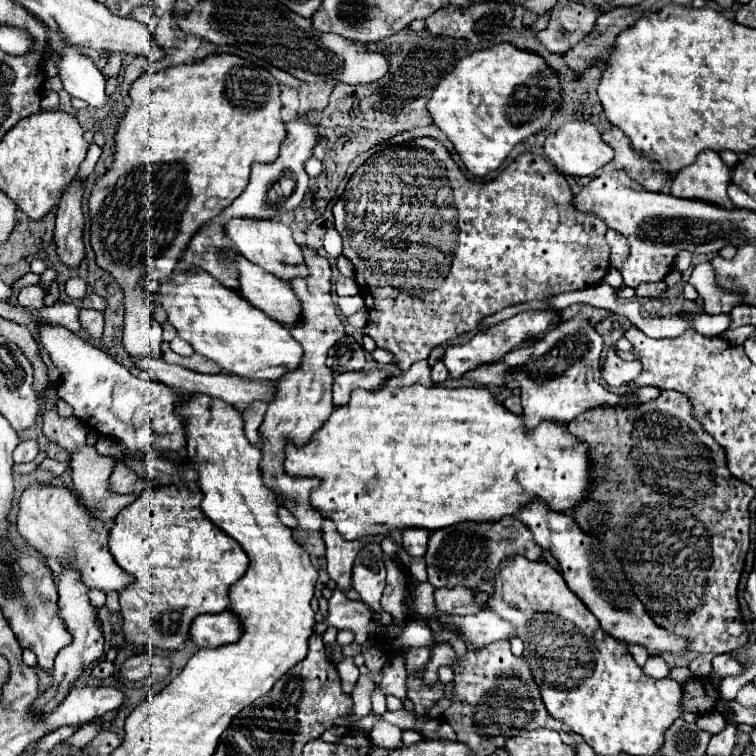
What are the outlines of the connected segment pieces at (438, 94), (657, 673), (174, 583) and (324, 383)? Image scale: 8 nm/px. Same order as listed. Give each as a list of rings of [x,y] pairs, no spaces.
[[[500,42],[462,58],[436,86],[428,110],[434,124],[454,142],[466,168],[474,176],[486,176],[500,168],[518,142],[554,120],[564,96],[560,86],[558,72],[540,54]]]
[[[650,658],[646,664],[644,664],[644,672],[648,676],[654,676],[654,678],[664,678],[668,676],[668,664],[664,662],[664,658]]]
[[[172,482],[156,490],[144,490],[134,504],[128,504],[114,518],[110,530],[110,552],[116,564],[134,576],[134,584],[126,586],[120,592],[120,614],[122,614],[122,632],[126,642],[138,646],[156,646],[164,650],[180,650],[190,638],[192,618],[200,614],[216,614],[228,608],[228,590],[248,568],[246,552],[230,538],[222,534],[208,518],[202,516],[200,500],[204,498],[196,482]]]
[[[302,246],[302,254],[306,258],[308,276],[306,278],[294,278],[294,282],[288,282],[294,290],[296,298],[302,302],[302,322],[298,326],[290,328],[290,334],[294,340],[304,348],[304,356],[298,368],[292,372],[286,372],[276,382],[276,394],[274,402],[270,402],[268,412],[264,416],[264,422],[260,426],[260,434],[264,436],[264,448],[262,448],[262,474],[266,486],[282,500],[282,504],[298,518],[298,528],[320,532],[322,530],[322,516],[310,506],[310,490],[318,486],[318,480],[310,478],[292,478],[284,474],[282,462],[284,462],[284,444],[286,440],[292,440],[294,444],[304,444],[310,440],[310,436],[326,422],[326,418],[332,412],[332,370],[326,366],[328,350],[346,334],[344,324],[340,322],[336,314],[336,304],[332,300],[332,270],[328,264],[328,258],[322,258],[316,250]]]

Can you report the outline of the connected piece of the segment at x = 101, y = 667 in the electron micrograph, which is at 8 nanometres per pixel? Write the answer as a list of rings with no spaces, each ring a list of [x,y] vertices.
[[[98,662],[96,664],[96,668],[92,670],[92,676],[94,678],[100,678],[100,680],[104,680],[104,678],[108,678],[108,676],[112,676],[112,672],[115,670],[115,664],[112,662]]]

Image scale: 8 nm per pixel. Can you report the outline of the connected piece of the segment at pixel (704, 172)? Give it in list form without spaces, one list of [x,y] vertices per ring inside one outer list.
[[[702,150],[694,160],[694,166],[686,166],[682,174],[674,174],[672,192],[678,198],[708,200],[726,208],[734,208],[726,188],[730,184],[730,168],[714,150]]]

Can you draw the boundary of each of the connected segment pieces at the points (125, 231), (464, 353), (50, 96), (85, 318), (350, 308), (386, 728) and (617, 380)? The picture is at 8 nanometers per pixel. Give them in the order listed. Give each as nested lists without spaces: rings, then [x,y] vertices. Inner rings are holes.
[[[210,54],[202,60],[196,60],[192,64],[176,64],[176,66],[170,66],[170,68],[164,68],[160,72],[152,72],[152,74],[144,74],[140,76],[132,88],[130,88],[130,98],[132,98],[132,104],[130,108],[124,112],[124,118],[120,122],[120,128],[118,132],[114,134],[114,140],[116,140],[116,154],[114,154],[114,164],[112,168],[100,178],[96,180],[94,184],[94,190],[92,190],[92,196],[88,200],[90,204],[90,220],[92,220],[92,230],[90,230],[90,242],[92,242],[92,248],[96,252],[96,262],[98,266],[102,266],[104,270],[108,270],[116,282],[122,286],[124,290],[124,306],[126,306],[126,316],[124,316],[124,350],[136,358],[136,360],[146,360],[146,358],[158,358],[162,356],[160,352],[160,344],[162,344],[162,326],[160,322],[156,320],[154,316],[154,300],[150,296],[150,292],[156,290],[158,286],[158,280],[166,280],[176,262],[180,260],[182,252],[186,250],[190,238],[194,232],[200,230],[202,224],[206,224],[208,220],[216,218],[216,214],[220,214],[226,206],[232,204],[234,198],[238,198],[246,184],[248,184],[248,176],[250,176],[250,166],[252,162],[274,162],[280,154],[280,146],[286,138],[286,124],[282,120],[282,102],[280,102],[280,84],[276,82],[276,78],[262,66],[256,66],[252,64],[250,60],[244,60],[240,56],[234,56],[234,54]],[[142,282],[148,282],[148,288],[142,288],[138,284]]]
[[[524,310],[524,312],[516,314],[516,316],[512,316],[510,320],[504,320],[504,322],[494,324],[494,326],[488,326],[482,332],[476,332],[472,336],[472,340],[462,344],[462,346],[448,346],[446,354],[444,354],[444,364],[450,370],[452,378],[460,378],[464,372],[476,368],[482,362],[500,360],[506,352],[510,352],[518,344],[522,344],[528,334],[544,334],[552,326],[554,318],[560,318],[560,312],[556,312],[556,310]]]
[[[44,90],[40,108],[42,108],[42,110],[52,110],[52,108],[56,108],[56,106],[58,106],[58,92],[56,92],[56,90]]]
[[[82,310],[80,312],[80,322],[82,328],[92,336],[92,338],[100,338],[102,330],[104,330],[104,316],[98,310]]]
[[[356,294],[356,296],[340,296],[340,298],[336,298],[336,304],[338,304],[338,308],[342,310],[342,314],[346,318],[352,316],[352,314],[356,314],[358,310],[366,308],[366,304],[362,302],[360,294]]]
[[[374,724],[372,732],[370,732],[370,740],[384,750],[392,750],[396,746],[402,746],[402,730],[398,726],[392,724],[382,724],[382,728],[378,728],[378,724]]]
[[[610,348],[608,352],[608,358],[604,362],[604,368],[602,368],[602,378],[606,380],[606,384],[610,386],[626,386],[630,384],[634,378],[638,378],[638,374],[642,372],[642,364],[638,360],[632,360],[632,362],[626,362],[622,360],[614,348]]]

